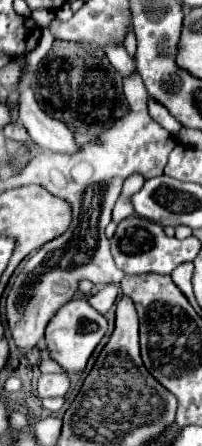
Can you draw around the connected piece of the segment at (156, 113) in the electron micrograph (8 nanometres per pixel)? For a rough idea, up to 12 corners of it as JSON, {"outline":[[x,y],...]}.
{"outline":[[148,99],[148,111],[174,137],[184,127],[164,105]]}

